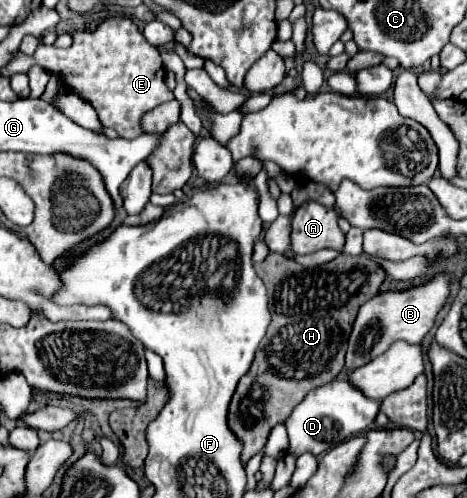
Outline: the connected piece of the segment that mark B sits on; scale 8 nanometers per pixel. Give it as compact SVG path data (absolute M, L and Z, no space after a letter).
M440 271L430 283L402 291L402 293L380 293L374 299L366 301L362 309L358 311L358 317L354 321L354 329L348 337L348 351L346 351L346 369L356 369L366 365L368 361L382 355L394 341L406 341L406 343L420 343L424 335L434 327L436 315L446 303L446 297L450 293L450 279Z

